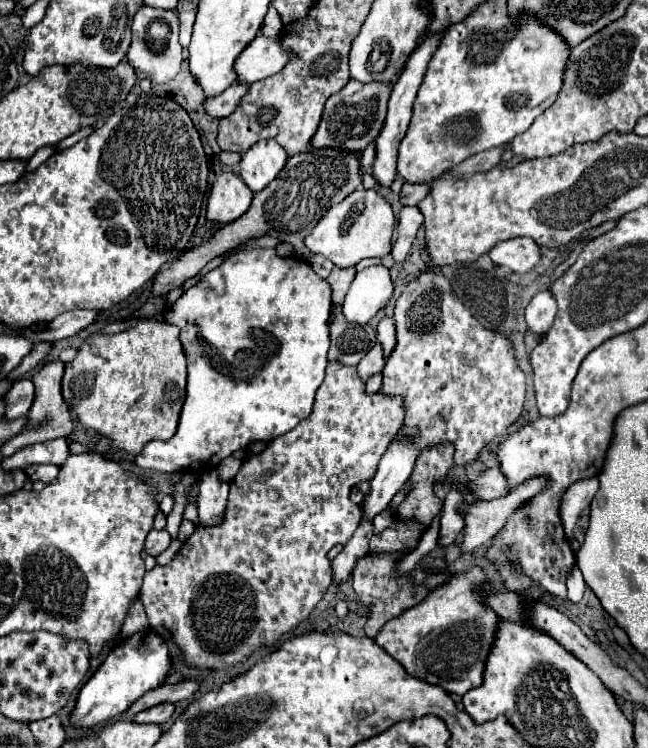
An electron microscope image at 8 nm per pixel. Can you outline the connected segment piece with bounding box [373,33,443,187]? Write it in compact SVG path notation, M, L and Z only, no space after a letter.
M437 33L437 35L431 35L429 39L425 39L409 57L409 61L405 63L395 87L393 87L393 93L391 93L391 99L389 99L389 111L387 111L387 119L385 119L385 125L379 133L379 137L375 139L375 161L373 161L373 177L377 179L377 183L381 187L391 187L391 183L395 181L397 177L397 171L395 171L395 165L397 165L397 149L399 149L399 143L401 139L405 137L405 131L409 127L409 119L411 119L411 107L413 107L413 101L415 101L415 95L419 91L419 85L421 85L421 77L425 75L425 69L427 69L427 63L431 59L431 55L435 53L435 49L439 47L439 41L441 41L443 33Z

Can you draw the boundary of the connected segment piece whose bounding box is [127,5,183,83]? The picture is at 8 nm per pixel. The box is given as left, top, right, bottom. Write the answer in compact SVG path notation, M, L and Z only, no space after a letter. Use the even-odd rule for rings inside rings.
M143 5L137 15L133 17L133 41L127 51L127 61L141 73L147 73L153 81L157 83L167 83L179 73L181 61L183 61L183 47L179 43L179 21L175 11L165 11L165 9L155 9ZM161 19L169 25L171 33L169 39L175 39L175 51L151 51L147 45L147 33L149 33L149 23Z

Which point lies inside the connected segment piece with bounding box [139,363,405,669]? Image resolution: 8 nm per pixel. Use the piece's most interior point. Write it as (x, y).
(233, 588)

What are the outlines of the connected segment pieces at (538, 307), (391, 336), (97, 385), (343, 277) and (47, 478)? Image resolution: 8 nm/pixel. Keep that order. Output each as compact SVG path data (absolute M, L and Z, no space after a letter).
M539 291L525 309L525 321L531 331L543 335L557 315L557 303L549 291Z
M383 317L379 321L379 327L377 327L377 341L381 343L383 347L383 357L387 359L387 355L393 351L395 347L395 323L391 317Z
M131 317L103 327L81 343L77 357L65 365L63 399L85 429L99 431L129 453L139 453L149 441L167 441L175 435L185 377L179 327L157 317Z
M333 267L329 277L327 277L327 283L331 285L331 291L333 291L333 305L341 305L343 303L343 297L345 293L349 291L349 285L355 277L355 267L347 267L347 269L341 269L341 267Z
M29 465L29 467L25 469L25 473L29 475L31 481L41 479L43 483L51 483L51 481L57 477L59 467L57 467L57 465Z

